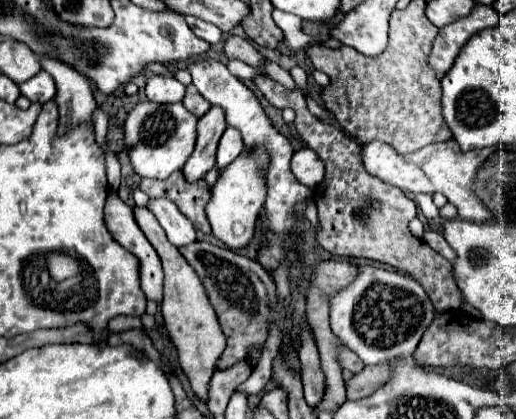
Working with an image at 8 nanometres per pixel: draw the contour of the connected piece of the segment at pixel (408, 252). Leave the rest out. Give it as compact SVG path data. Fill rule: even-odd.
M266 73L256 75L254 85L274 107L290 107L296 111L294 127L300 139L306 147L312 147L326 165L326 177L314 189L314 201L318 205L320 221L320 227L316 229L316 241L332 255L371 259L412 275L422 283L432 299L434 309L438 311L460 309L462 295L456 287L452 265L434 249L430 249L422 239L416 239L408 229L408 223L418 215L416 203L398 187L386 185L378 177L370 175L362 163L360 143L350 139L350 135L346 135L336 125L328 125L314 117L308 111L304 93L300 89L286 89L278 81L270 79ZM372 199L380 203L378 209L370 205Z

